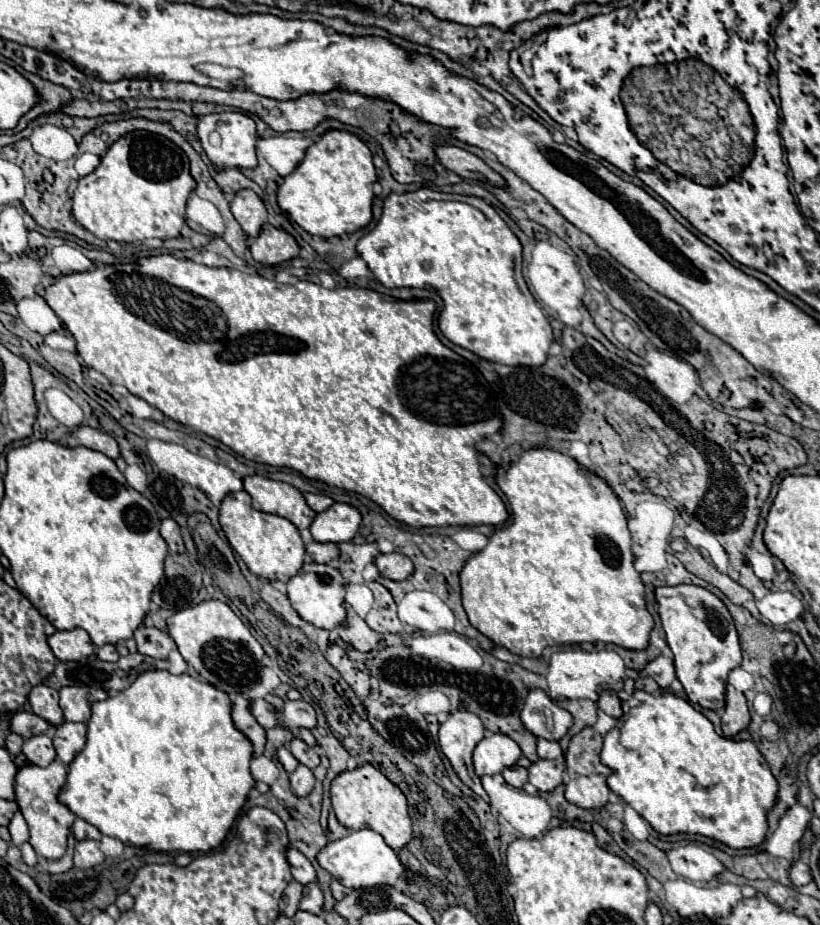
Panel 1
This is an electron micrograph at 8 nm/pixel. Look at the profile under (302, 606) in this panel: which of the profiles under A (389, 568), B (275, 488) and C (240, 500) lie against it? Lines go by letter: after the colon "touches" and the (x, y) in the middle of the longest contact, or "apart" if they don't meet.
A: apart
B: apart
C: touches (297, 572)

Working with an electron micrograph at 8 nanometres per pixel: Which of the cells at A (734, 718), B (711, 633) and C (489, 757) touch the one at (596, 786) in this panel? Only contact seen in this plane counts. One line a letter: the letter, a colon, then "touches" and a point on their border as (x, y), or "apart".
A: apart
B: apart
C: apart

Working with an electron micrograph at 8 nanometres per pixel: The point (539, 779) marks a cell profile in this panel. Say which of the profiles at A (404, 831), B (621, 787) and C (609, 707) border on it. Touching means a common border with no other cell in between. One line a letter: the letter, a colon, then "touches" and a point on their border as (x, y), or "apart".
A: apart
B: apart
C: apart

